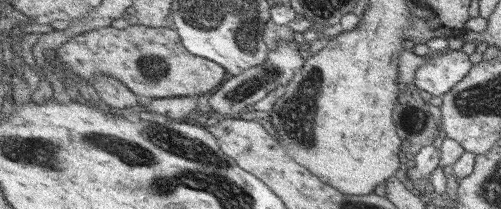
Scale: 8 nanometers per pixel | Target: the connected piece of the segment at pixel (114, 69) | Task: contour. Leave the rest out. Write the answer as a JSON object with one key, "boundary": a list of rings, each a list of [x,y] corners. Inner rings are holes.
{"boundary":[[[131,22],[124,29],[113,26],[75,34],[55,50],[55,64],[48,68],[65,87],[75,89],[75,83],[66,77],[67,72],[92,84],[97,75],[118,79],[141,97],[183,98],[184,95],[203,98],[217,90],[225,80],[225,68],[217,62],[194,55],[172,26],[152,28]]]}

